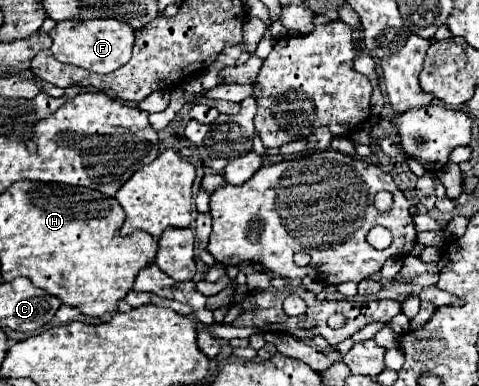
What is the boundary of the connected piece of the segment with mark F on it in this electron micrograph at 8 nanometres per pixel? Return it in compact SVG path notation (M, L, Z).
M91 19L91 21L61 21L49 33L53 39L51 51L57 61L83 67L93 73L111 73L125 65L133 49L133 27L117 19Z

